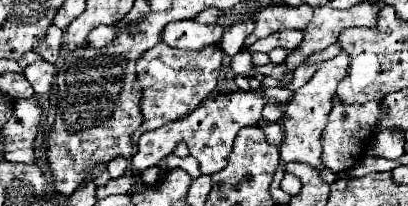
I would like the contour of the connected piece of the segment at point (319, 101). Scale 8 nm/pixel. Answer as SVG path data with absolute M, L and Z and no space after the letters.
M340 53L338 57L330 59L330 61L324 61L318 65L314 77L304 85L300 87L294 97L290 99L290 103L286 105L286 111L284 111L284 117L282 117L282 125L284 125L284 143L280 145L280 157L284 159L284 163L290 163L290 161L298 161L298 163L308 163L312 167L318 167L320 169L320 175L326 183L334 183L338 177L346 177L342 173L332 173L328 171L321 161L321 143L320 138L322 135L322 129L326 127L326 119L328 119L328 113L334 105L334 97L336 97L336 87L338 83L344 79L346 75L346 69L348 69L348 55L346 53Z

